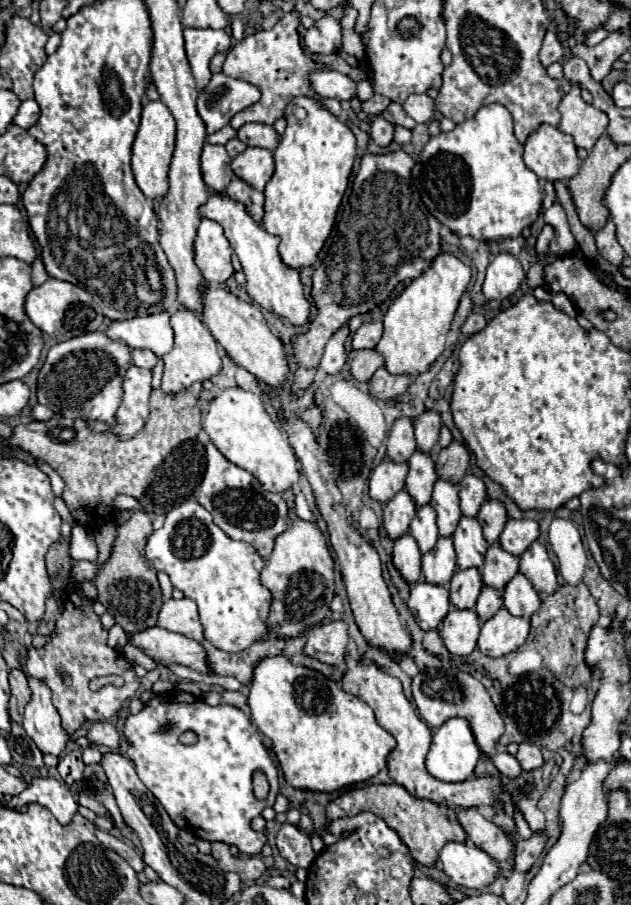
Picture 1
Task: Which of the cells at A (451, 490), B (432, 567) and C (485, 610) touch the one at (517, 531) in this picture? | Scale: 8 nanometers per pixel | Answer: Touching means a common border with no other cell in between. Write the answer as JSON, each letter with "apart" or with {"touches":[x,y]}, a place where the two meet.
{"A":"apart","B":"apart","C":"apart"}

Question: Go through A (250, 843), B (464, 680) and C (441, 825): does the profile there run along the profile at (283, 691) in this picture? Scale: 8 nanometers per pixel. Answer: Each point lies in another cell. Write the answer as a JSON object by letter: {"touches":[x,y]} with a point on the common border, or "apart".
{"A":{"touches":[256,727]},"B":"apart","C":{"touches":[359,785]}}

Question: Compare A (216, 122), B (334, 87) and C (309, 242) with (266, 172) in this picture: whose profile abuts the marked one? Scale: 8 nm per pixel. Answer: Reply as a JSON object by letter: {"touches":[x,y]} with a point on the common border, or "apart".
{"A":"apart","B":"apart","C":{"touches":[273,170]}}

